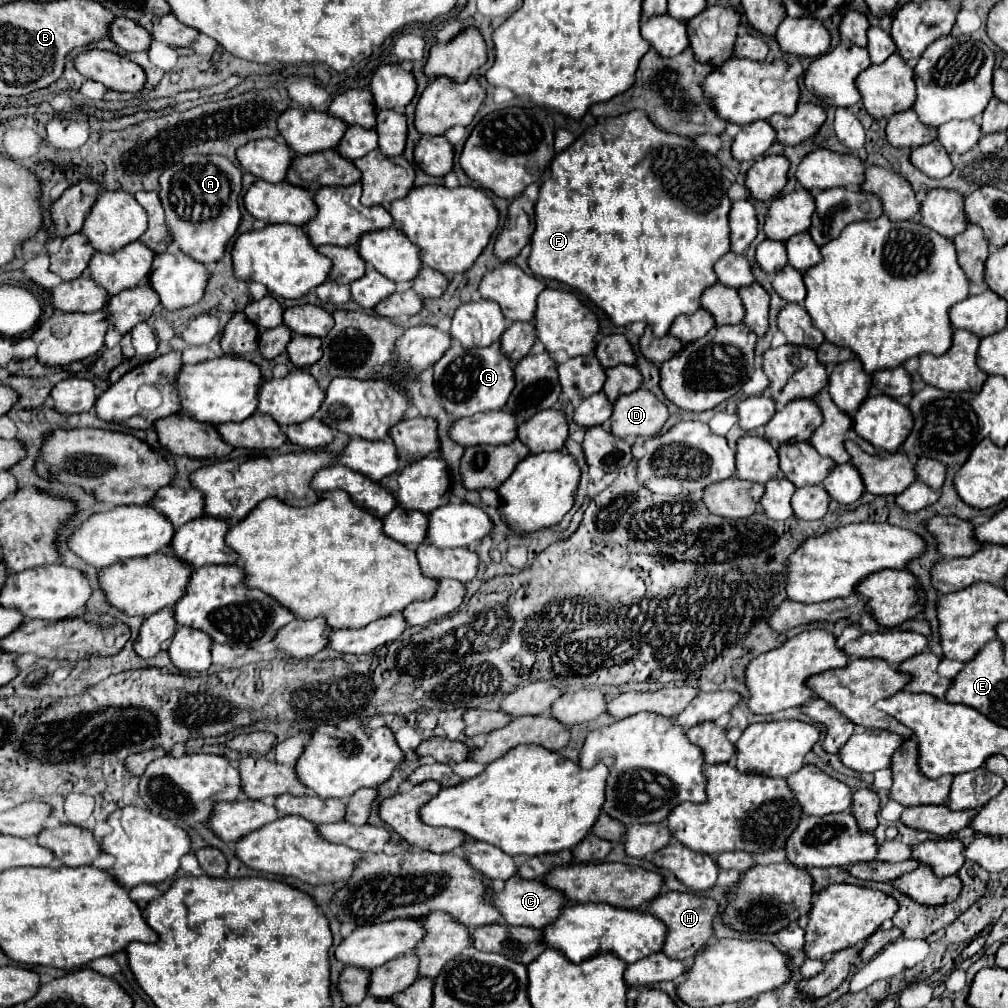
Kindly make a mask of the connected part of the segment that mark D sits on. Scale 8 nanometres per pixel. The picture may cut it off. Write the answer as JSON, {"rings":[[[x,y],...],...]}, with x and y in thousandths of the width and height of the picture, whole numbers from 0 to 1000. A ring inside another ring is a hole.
{"rings":[[[634,385],[608,401],[604,427],[608,433],[650,433],[656,429],[664,409],[644,387]]]}

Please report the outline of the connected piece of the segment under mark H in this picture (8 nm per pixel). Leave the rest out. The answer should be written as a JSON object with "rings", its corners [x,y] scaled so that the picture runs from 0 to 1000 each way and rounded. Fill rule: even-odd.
{"rings":[[[658,885],[652,893],[646,895],[644,905],[650,907],[654,913],[658,913],[658,917],[662,917],[662,921],[664,921],[664,929],[662,929],[658,944],[664,950],[688,952],[699,938],[703,938],[703,935],[709,929],[707,913],[713,907],[713,897],[707,891],[701,891],[701,889],[695,889],[695,887]]]}

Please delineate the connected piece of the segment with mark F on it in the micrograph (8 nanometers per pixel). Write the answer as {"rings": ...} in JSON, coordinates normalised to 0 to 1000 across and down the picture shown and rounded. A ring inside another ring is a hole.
{"rings":[[[624,111],[620,115],[594,119],[590,125],[582,127],[564,147],[555,151],[547,161],[547,175],[537,183],[535,196],[531,202],[531,230],[527,234],[527,252],[525,252],[525,266],[531,274],[545,276],[559,280],[584,296],[610,323],[624,323],[628,319],[640,319],[648,325],[648,333],[660,333],[666,325],[668,317],[674,312],[688,312],[693,308],[693,294],[699,286],[711,280],[707,270],[707,262],[723,250],[723,222],[721,212],[725,208],[725,198],[721,194],[721,187],[725,181],[715,173],[715,163],[707,153],[691,147],[686,137],[668,135],[648,127],[640,111]]]}

